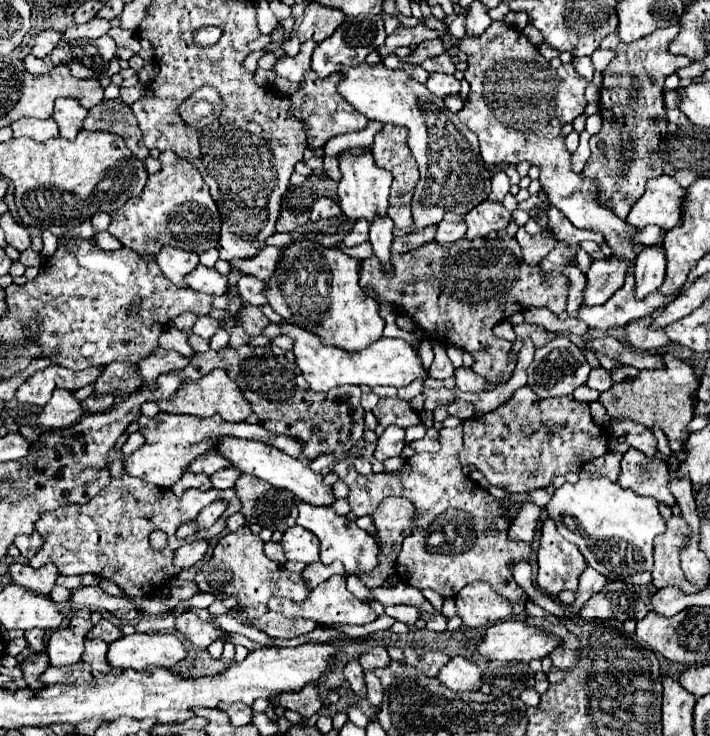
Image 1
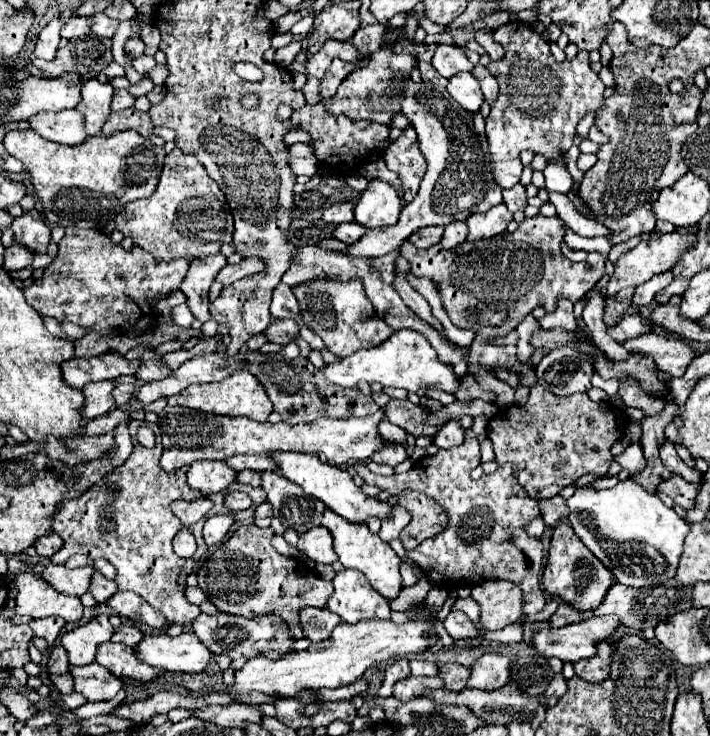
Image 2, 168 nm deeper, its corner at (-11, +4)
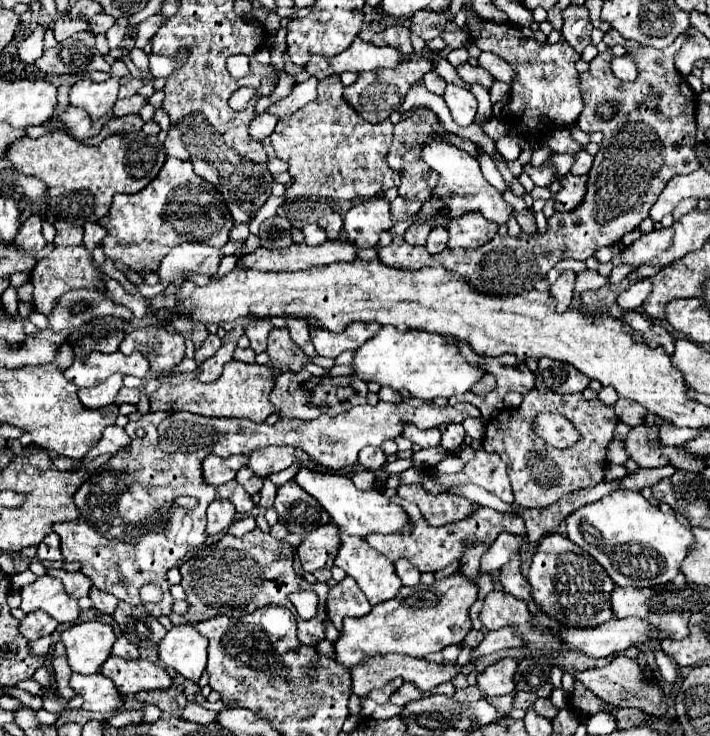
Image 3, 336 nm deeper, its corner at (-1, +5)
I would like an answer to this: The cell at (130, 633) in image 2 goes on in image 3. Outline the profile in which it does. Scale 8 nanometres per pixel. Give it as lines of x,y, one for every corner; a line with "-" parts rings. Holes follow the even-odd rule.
121,636
121,638
115,640
115,644
113,644
113,654
121,656
121,658
139,658
137,646
133,646
125,636

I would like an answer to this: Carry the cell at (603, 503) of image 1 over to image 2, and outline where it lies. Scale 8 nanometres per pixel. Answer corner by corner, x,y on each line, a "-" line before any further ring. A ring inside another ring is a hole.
631,479
619,481
613,489
593,491
589,487
579,487
569,505
569,525
577,533
577,537
589,547
589,551
615,575
615,579
629,587
655,587
675,577
679,557
683,551
683,539
689,531
689,525
679,517
673,509
665,507
657,495
647,493
641,485

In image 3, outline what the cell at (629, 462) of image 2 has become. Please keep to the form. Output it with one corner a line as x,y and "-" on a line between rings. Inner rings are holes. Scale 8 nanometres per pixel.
635,426
629,430
627,440
625,440
625,452
629,454
631,460
635,460
641,468
659,468
669,464
669,460
661,454
659,450
659,426
657,430
653,430
655,434
649,434
649,430
645,430
645,426
-
649,438
655,440
655,448
649,446

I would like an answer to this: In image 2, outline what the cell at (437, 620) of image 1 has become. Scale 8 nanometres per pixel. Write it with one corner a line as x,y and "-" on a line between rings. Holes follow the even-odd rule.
461,611
449,613
447,619
443,621
443,625
455,641
459,641
459,639
481,639
481,633
475,629
471,619

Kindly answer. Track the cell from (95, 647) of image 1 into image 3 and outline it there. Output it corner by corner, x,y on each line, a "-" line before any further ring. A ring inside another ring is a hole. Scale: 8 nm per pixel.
111,654
101,666
101,674
111,678
121,694
169,688
173,684
171,676
167,674
163,666
157,666
143,658
127,660
127,658
119,658

